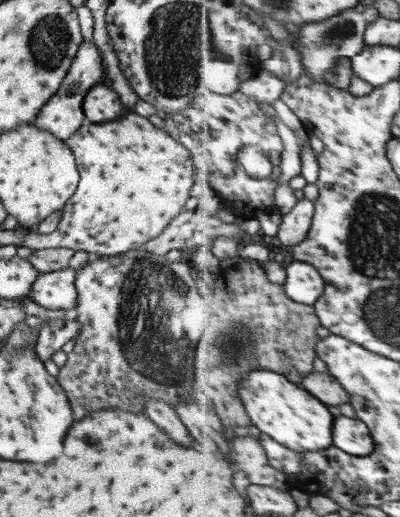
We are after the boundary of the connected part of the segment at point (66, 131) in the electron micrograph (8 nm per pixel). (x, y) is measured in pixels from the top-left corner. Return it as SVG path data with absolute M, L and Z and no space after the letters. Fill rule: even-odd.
M82 39L81 42L70 67L68 67L68 73L64 75L64 79L62 79L62 83L60 83L60 87L58 87L58 91L56 91L56 95L52 95L52 97L40 107L40 111L38 111L36 117L38 121L35 119L34 123L32 123L34 127L46 129L49 134L52 133L52 135L58 137L60 141L68 139L68 137L82 125L82 121L84 121L84 115L82 115L82 109L80 109L82 99L84 99L86 91L100 81L100 77L102 77L102 73L104 72L104 67L100 61L100 51L96 49L96 45L94 45L92 41L86 41L84 39Z

